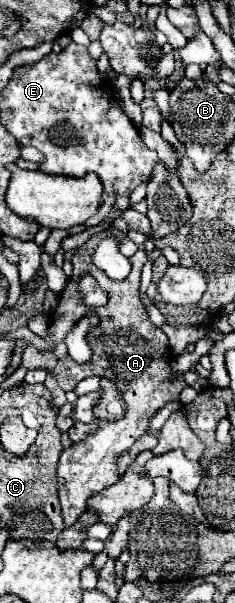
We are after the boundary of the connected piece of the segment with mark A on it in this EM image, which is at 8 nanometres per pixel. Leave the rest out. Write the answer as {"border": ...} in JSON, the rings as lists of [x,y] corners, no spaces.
{"border":[[[105,229],[105,231],[101,231],[101,233],[95,233],[95,235],[93,235],[91,239],[87,239],[81,247],[75,249],[73,259],[71,259],[71,263],[73,263],[73,275],[71,275],[67,287],[65,287],[63,293],[61,293],[59,307],[55,309],[55,313],[53,313],[53,317],[51,317],[49,337],[45,339],[45,341],[49,343],[49,347],[53,347],[55,341],[63,341],[63,339],[65,339],[65,333],[75,325],[75,321],[79,321],[83,315],[87,315],[87,313],[91,311],[89,307],[85,307],[85,305],[81,303],[81,297],[79,297],[79,291],[77,291],[77,281],[79,281],[79,277],[85,275],[85,273],[91,273],[91,275],[97,279],[97,283],[109,293],[109,305],[107,305],[107,307],[95,309],[95,313],[99,315],[101,323],[99,323],[99,327],[91,329],[91,333],[89,333],[89,337],[87,337],[87,339],[89,339],[89,345],[91,345],[91,349],[93,349],[93,359],[87,361],[87,363],[83,363],[83,365],[79,365],[79,363],[75,363],[71,357],[67,357],[67,359],[57,359],[57,357],[53,355],[53,351],[41,353],[41,351],[37,351],[35,347],[27,347],[25,353],[23,353],[23,365],[25,365],[25,369],[29,369],[29,371],[31,371],[31,369],[45,369],[47,373],[51,373],[51,375],[57,379],[57,383],[59,383],[59,387],[61,387],[63,391],[71,391],[79,381],[83,381],[83,379],[89,377],[89,375],[99,375],[99,377],[111,379],[111,381],[117,385],[117,389],[121,391],[121,395],[123,395],[123,399],[125,399],[125,403],[127,403],[127,413],[125,413],[123,419],[119,419],[119,421],[101,421],[101,419],[97,419],[99,429],[97,429],[95,433],[91,433],[85,441],[75,443],[75,445],[71,445],[69,449],[65,449],[65,451],[61,453],[59,467],[57,467],[57,481],[59,481],[57,495],[59,495],[59,501],[61,501],[61,515],[63,515],[65,527],[71,527],[71,525],[83,515],[83,511],[87,509],[87,499],[89,499],[89,497],[93,497],[97,491],[103,491],[105,487],[109,487],[109,485],[113,485],[113,483],[117,481],[117,457],[119,457],[123,451],[127,451],[127,449],[147,431],[149,419],[151,419],[159,409],[163,409],[169,401],[179,399],[179,393],[187,387],[187,383],[183,381],[183,375],[177,375],[175,379],[169,379],[169,375],[171,375],[171,357],[173,357],[173,355],[171,355],[171,347],[169,347],[169,341],[167,341],[167,337],[149,321],[149,315],[147,315],[147,311],[145,311],[145,307],[143,307],[143,303],[141,303],[141,297],[139,297],[141,269],[143,269],[143,265],[145,265],[145,261],[147,261],[145,251],[139,249],[139,251],[131,257],[131,273],[129,273],[129,277],[123,279],[123,281],[109,279],[101,269],[95,267],[95,263],[93,263],[93,259],[91,259],[91,249],[93,249],[93,253],[95,253],[99,241],[111,237],[111,233],[115,233],[115,239],[119,239],[119,231],[115,231],[115,229]]]}

